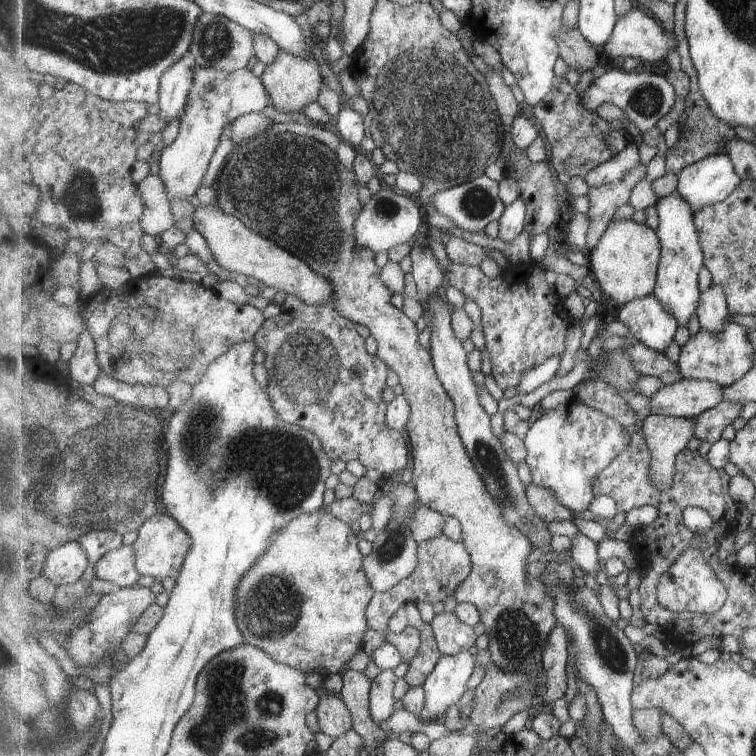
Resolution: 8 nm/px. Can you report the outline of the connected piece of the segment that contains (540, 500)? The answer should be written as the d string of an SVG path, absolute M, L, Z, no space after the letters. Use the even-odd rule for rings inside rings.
M531 482L526 486L526 490L529 502L547 524L553 521L573 519L574 512L566 507L550 488Z

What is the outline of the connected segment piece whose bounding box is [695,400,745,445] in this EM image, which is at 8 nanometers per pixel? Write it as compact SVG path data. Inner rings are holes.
M723 401L715 408L700 414L696 420L695 437L712 445L721 440L723 430L741 416L745 403Z

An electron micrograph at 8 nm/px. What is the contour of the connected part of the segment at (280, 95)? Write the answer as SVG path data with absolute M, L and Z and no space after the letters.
M280 49L277 60L266 65L260 77L269 91L274 108L285 113L302 112L308 104L317 103L323 88L319 64L313 55L302 57L285 49Z

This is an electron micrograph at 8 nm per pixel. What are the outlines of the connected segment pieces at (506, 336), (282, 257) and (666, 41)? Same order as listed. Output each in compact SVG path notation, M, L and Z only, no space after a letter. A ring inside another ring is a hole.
M452 264L446 274L449 285L461 289L482 308L486 350L493 361L491 375L496 384L505 390L517 389L525 371L563 354L565 336L571 328L571 318L563 308L563 300L545 282L545 270L537 264L529 264L527 274L533 276L533 284L521 284L519 280L519 286L509 284L503 274L497 278L487 276L480 266Z
M200 204L195 208L192 216L193 228L207 239L216 258L215 267L227 269L233 274L248 276L250 280L261 286L271 286L277 291L283 290L307 305L318 305L332 300L334 290L328 279L317 274L317 271L297 255L286 251L265 235L251 230L240 218L227 214L217 204Z
M635 8L624 17L618 18L612 37L602 51L616 60L617 58L635 57L646 62L657 62L657 60L665 58L667 52L673 48L675 49L675 36L669 34L653 16Z

